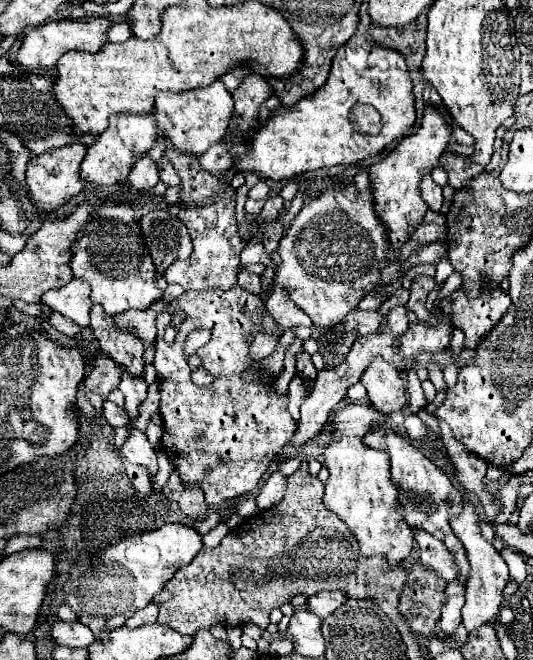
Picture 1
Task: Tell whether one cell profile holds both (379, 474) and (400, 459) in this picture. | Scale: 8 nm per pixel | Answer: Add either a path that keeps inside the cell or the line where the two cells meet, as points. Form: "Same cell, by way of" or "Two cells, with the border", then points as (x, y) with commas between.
Two cells, with the border (361, 439), (363, 444), (366, 444), (369, 448), (374, 448), (376, 451), (388, 454), (391, 482), (395, 485), (398, 492), (398, 509)

